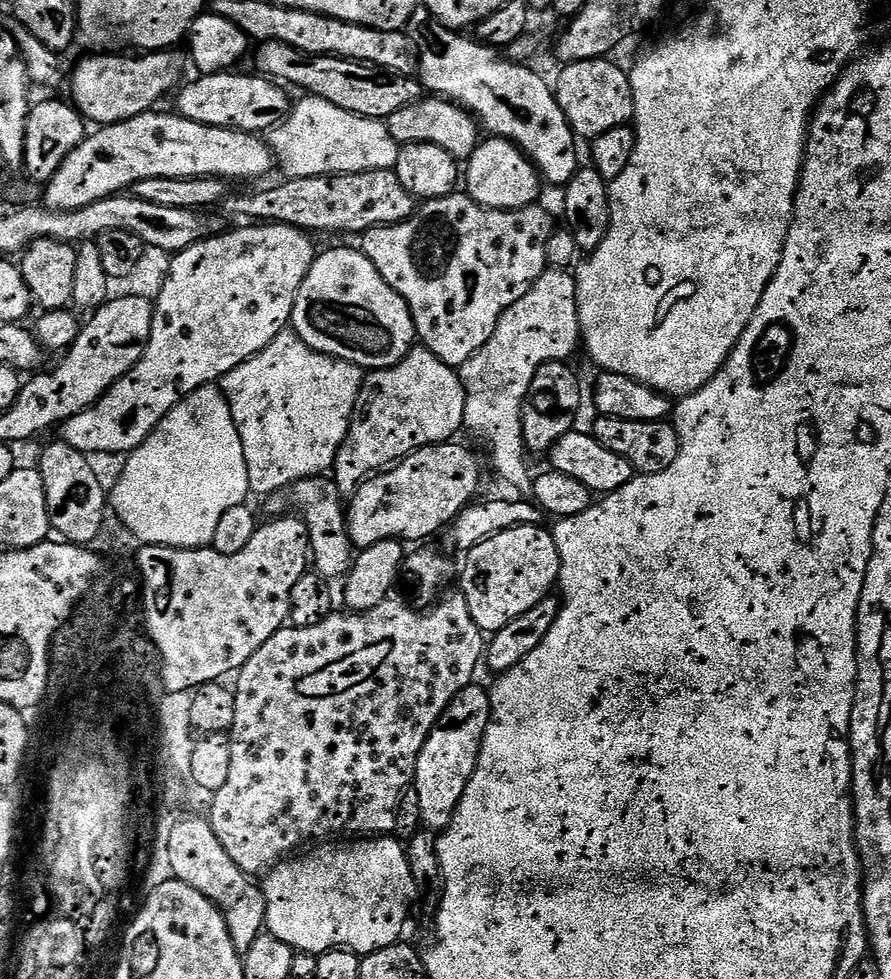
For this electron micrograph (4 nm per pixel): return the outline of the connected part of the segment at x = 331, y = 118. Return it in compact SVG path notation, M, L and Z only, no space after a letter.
M308 94L303 98L295 101L281 124L266 133L266 143L285 177L314 178L395 169L401 145L396 143L385 121L342 110L342 106L334 106L334 102L326 102L321 96Z

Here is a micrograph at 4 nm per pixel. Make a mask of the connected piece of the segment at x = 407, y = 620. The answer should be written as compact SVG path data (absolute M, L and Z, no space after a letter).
M456 590L436 601L431 608L417 610L403 599L389 598L383 600L374 610L365 612L345 611L345 616L333 614L318 626L293 628L285 626L273 634L264 645L242 665L235 677L234 691L234 726L230 733L230 775L226 778L222 790L211 797L212 816L210 823L222 850L234 858L234 862L243 872L264 874L273 866L281 863L289 854L295 853L299 844L307 840L320 842L325 838L340 838L343 832L352 834L392 834L396 828L395 808L400 804L400 795L409 791L416 779L418 754L428 735L436 729L440 716L450 706L450 702L468 684L477 679L476 667L481 667L486 656L486 636L474 622L470 606L466 606L463 592Z

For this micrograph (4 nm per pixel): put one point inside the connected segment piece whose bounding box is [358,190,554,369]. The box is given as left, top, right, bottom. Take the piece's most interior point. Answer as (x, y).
(459, 266)

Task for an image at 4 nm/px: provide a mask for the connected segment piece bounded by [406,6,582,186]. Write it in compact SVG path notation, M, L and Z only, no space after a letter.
M419 7L410 18L407 33L418 53L418 79L429 93L459 104L476 117L485 133L511 140L540 169L540 175L557 186L570 183L582 167L576 153L578 137L573 132L562 106L556 101L553 85L548 84L524 62L503 60L497 49L475 39L456 40L457 33L433 16L430 9Z

